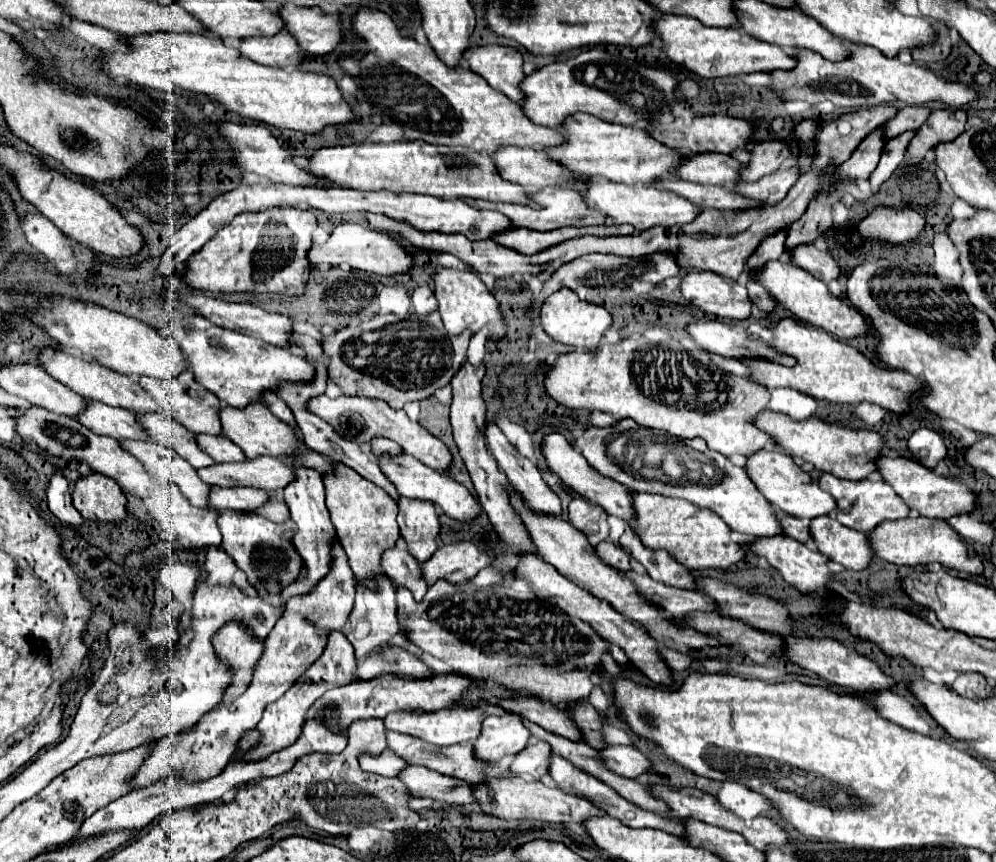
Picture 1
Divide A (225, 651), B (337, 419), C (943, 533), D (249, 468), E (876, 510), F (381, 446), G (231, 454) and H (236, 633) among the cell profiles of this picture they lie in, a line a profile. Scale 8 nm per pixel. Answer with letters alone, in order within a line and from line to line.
A H
B
C
D
E
F
G

